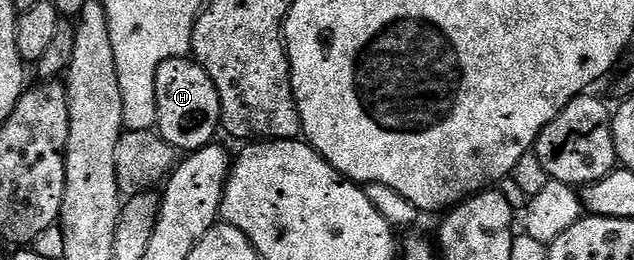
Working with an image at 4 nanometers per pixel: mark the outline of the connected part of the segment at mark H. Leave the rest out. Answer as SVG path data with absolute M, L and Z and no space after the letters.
M191 57L171 58L162 64L156 73L156 125L155 129L177 152L201 150L209 145L221 129L220 97L214 88L214 80Z

